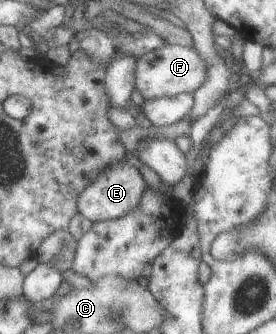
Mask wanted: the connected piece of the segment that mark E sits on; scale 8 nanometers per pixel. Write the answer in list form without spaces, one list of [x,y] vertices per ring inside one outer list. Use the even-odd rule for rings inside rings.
[[[128,162],[112,164],[112,166],[104,168],[104,174],[100,172],[94,182],[78,196],[78,211],[92,224],[106,222],[106,220],[112,222],[116,218],[120,220],[122,216],[134,212],[134,208],[138,208],[138,204],[144,196],[144,188],[146,188],[144,178],[140,176],[140,172],[136,168],[132,168]]]

